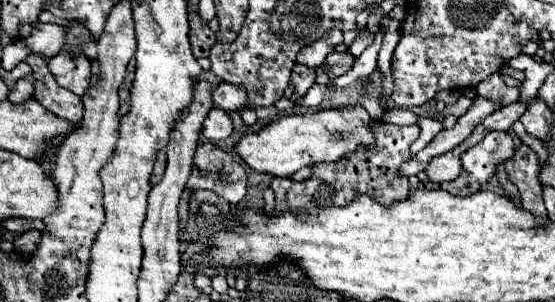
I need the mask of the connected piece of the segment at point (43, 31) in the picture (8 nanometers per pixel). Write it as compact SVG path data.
M42 24L42 28L34 26L32 36L26 38L28 48L38 52L38 54L44 54L44 56L52 58L64 48L64 42L66 42L64 32L66 30L62 26L58 26L58 24Z

